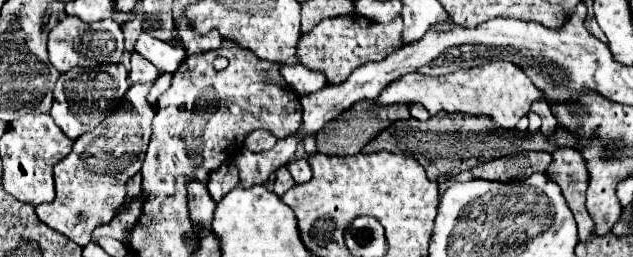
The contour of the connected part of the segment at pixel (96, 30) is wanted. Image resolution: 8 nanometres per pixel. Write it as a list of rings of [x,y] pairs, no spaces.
[[[63,16],[61,22],[49,32],[47,50],[49,50],[51,64],[61,74],[69,72],[75,66],[95,68],[101,64],[117,64],[121,62],[121,54],[123,54],[123,32],[121,32],[121,26],[113,18],[87,24],[77,16]]]

